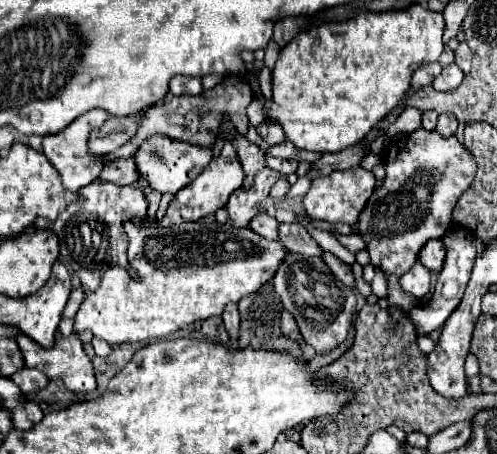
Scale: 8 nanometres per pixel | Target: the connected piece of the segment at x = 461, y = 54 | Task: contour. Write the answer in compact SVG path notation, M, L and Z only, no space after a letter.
M465 41L459 43L459 47L455 49L455 63L463 69L463 73L467 73L471 69L471 51Z

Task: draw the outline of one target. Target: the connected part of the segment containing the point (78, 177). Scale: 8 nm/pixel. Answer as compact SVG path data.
M91 109L85 115L77 117L69 127L65 127L59 133L53 135L45 135L43 137L43 153L45 157L53 163L53 167L59 171L61 179L63 179L63 187L69 191L79 191L81 187L89 185L91 181L97 179L97 175L101 173L101 157L99 155L89 155L89 149L85 147L87 139L89 139L89 131L95 127L101 127L101 123L105 123L105 117L109 117L109 113L101 111L101 109Z

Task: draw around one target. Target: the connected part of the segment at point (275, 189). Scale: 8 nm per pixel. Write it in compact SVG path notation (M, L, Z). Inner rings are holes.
M281 177L281 179L271 187L271 193L269 193L269 195L271 195L273 199L283 199L283 197L287 195L287 191L289 191L289 189L291 189L289 181L287 181L285 177Z

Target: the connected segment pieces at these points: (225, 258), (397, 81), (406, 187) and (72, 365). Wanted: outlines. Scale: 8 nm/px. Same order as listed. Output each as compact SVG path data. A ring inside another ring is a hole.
M213 219L209 223L197 221L171 227L135 227L129 221L125 223L125 231L129 235L129 263L133 269L137 269L139 279L133 279L125 269L111 267L105 271L99 291L87 293L75 317L75 333L87 329L93 333L93 337L107 341L109 345L153 341L167 337L195 321L221 317L227 303L239 303L243 297L257 293L267 281L271 281L287 255L287 249L281 241L267 241L249 227L235 227L231 223L219 225Z
M413 5L405 11L385 11L381 15L373 15L373 13L367 13L367 15L357 15L345 23L323 23L323 25L317 25L309 31L303 31L297 35L297 39L293 39L279 55L277 59L277 65L273 69L273 107L269 111L269 119L273 123L279 123L287 135L287 139L299 147L299 149L307 149L307 151L317 151L317 153L327 153L327 151L341 151L357 141L361 141L397 103L399 99L405 95L405 91L409 89L409 81L411 81L411 75L423 65L423 63L433 63L441 57L443 53L443 41L441 41L441 35L443 35L443 27L445 27L445 19L441 13L437 11L431 11L423 5Z
M421 127L409 135L393 141L393 145L389 147L389 151L385 155L385 171L387 171L387 177L385 177L383 185L379 189L375 189L365 211L359 217L359 235L367 243L367 251L371 253L373 267L387 273L389 307L397 307L401 311L411 311L413 307L419 305L419 299L401 289L399 277L405 271L409 271L409 267L415 265L421 247L427 241L441 239L447 233L447 229L451 225L451 213L455 209L455 203L473 183L477 165L475 165L473 155L457 141L457 137L441 137L441 135L437 135L437 131L425 131Z
M61 333L55 335L55 345L51 349L41 347L39 343L35 343L33 339L29 339L27 335L19 335L17 337L17 345L23 353L23 361L25 367L33 367L43 371L49 379L61 379L65 383L65 387L73 393L87 393L87 391L95 391L95 375L93 375L93 365L91 359L87 357L87 353L83 351L83 343L79 341L79 337L73 333L69 337L63 337Z

